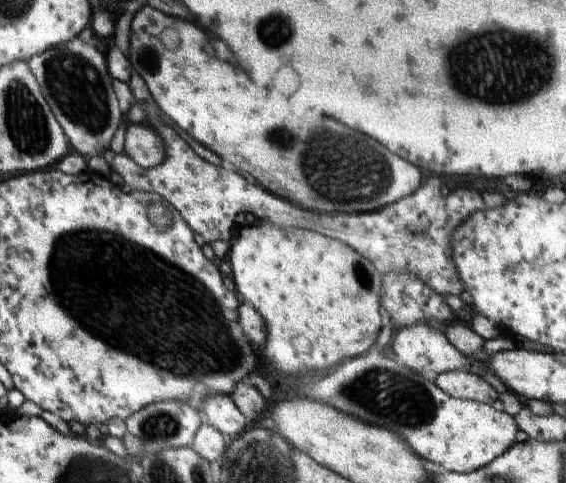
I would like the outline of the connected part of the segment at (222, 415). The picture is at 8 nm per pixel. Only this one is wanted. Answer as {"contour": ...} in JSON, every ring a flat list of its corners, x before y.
{"contour":[[209,395,203,401,201,414,204,421,213,429,233,438,251,426,249,420,228,395]]}

